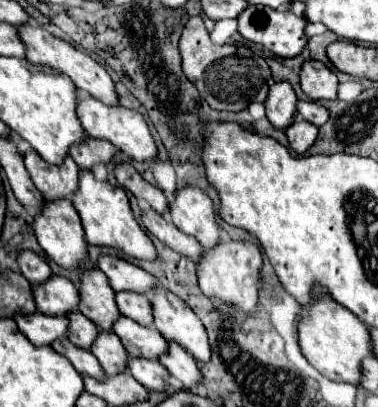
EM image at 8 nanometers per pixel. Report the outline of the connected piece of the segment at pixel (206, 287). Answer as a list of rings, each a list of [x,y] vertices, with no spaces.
[[[222,241],[214,249],[206,251],[198,263],[198,279],[200,289],[212,301],[222,301],[226,305],[238,307],[246,313],[256,313],[258,309],[258,283],[260,283],[260,269],[262,269],[262,253],[254,243],[244,241]]]

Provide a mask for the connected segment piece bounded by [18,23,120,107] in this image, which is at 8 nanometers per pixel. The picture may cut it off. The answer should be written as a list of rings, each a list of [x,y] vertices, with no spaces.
[[[36,23],[18,27],[18,31],[20,31],[22,41],[28,45],[28,57],[26,57],[28,61],[32,61],[34,65],[48,65],[48,67],[52,67],[52,69],[68,75],[80,91],[90,93],[94,99],[98,99],[98,101],[102,101],[106,105],[114,105],[114,107],[120,105],[120,97],[116,93],[114,81],[110,79],[108,71],[100,63],[96,63],[90,55],[86,55],[86,53],[78,51],[74,45],[70,45],[70,43],[66,43],[66,41],[50,35],[46,29],[42,29]]]

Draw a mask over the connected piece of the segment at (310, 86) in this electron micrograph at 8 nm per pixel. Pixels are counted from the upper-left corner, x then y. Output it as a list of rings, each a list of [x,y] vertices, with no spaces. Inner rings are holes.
[[[304,61],[300,69],[300,85],[302,85],[302,91],[314,101],[336,99],[338,79],[320,61]]]

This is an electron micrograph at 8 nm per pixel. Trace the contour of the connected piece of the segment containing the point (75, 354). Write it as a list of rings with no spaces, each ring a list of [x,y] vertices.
[[[56,341],[56,345],[54,345],[52,349],[56,349],[60,355],[64,355],[64,357],[74,365],[74,369],[76,369],[78,373],[88,375],[88,377],[92,377],[92,379],[96,379],[96,381],[106,379],[104,369],[100,367],[98,359],[96,359],[90,351],[84,351],[84,349],[80,349],[80,347],[72,345],[70,341]]]

